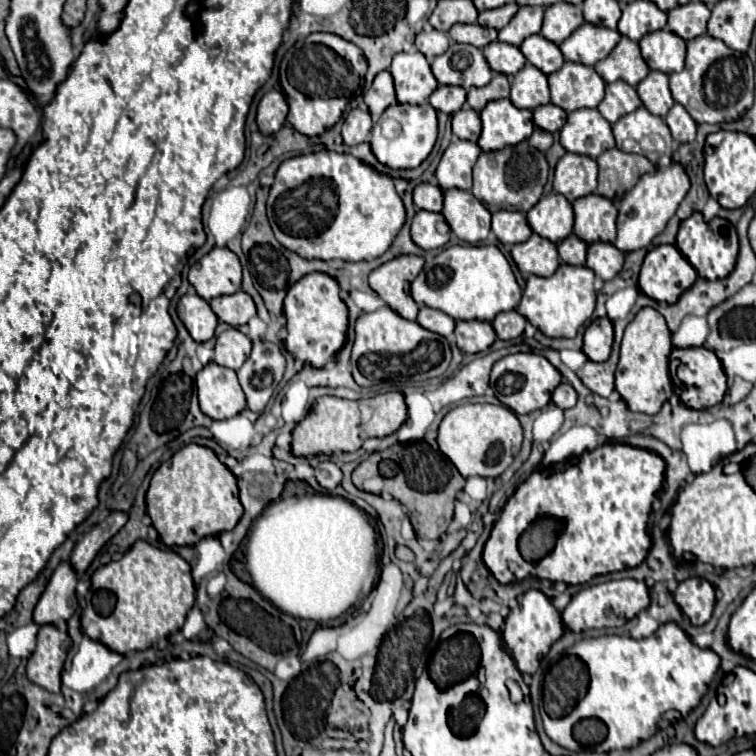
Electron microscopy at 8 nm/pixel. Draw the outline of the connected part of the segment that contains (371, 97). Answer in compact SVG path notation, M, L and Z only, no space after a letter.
M382 71L376 75L372 87L368 89L368 93L364 97L364 103L368 105L368 111L374 119L380 117L386 111L386 107L396 103L394 83L392 83L392 75L388 71Z

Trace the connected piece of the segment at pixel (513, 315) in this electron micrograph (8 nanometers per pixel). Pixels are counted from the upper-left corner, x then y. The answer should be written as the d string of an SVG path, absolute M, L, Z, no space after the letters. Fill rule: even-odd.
M508 311L508 313L496 315L496 319L492 321L492 327L494 327L498 339L510 341L510 339L516 339L524 333L526 319L518 311Z

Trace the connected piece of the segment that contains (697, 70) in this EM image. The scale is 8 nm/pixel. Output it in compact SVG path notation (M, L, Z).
M700 35L688 43L686 65L680 73L670 75L670 93L676 103L680 103L696 123L726 123L740 119L752 107L752 91L754 91L754 67L746 53L732 53L722 41L714 37Z

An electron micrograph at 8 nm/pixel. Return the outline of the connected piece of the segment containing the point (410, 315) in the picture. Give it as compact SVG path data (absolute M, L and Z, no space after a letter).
M396 257L380 265L380 269L374 269L368 281L370 287L392 311L396 311L400 317L408 321L414 321L418 305L416 301L412 301L410 283L416 279L422 267L424 267L422 257Z

